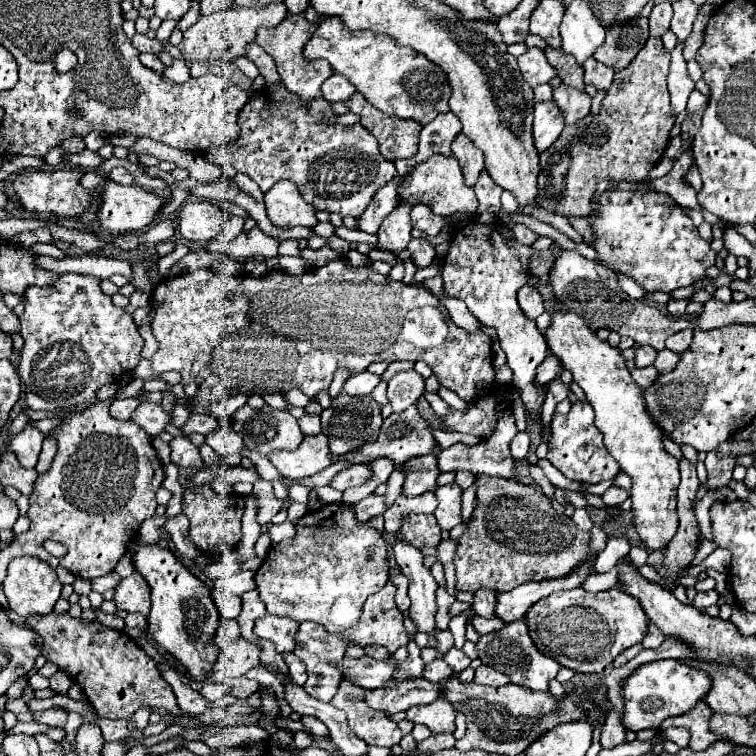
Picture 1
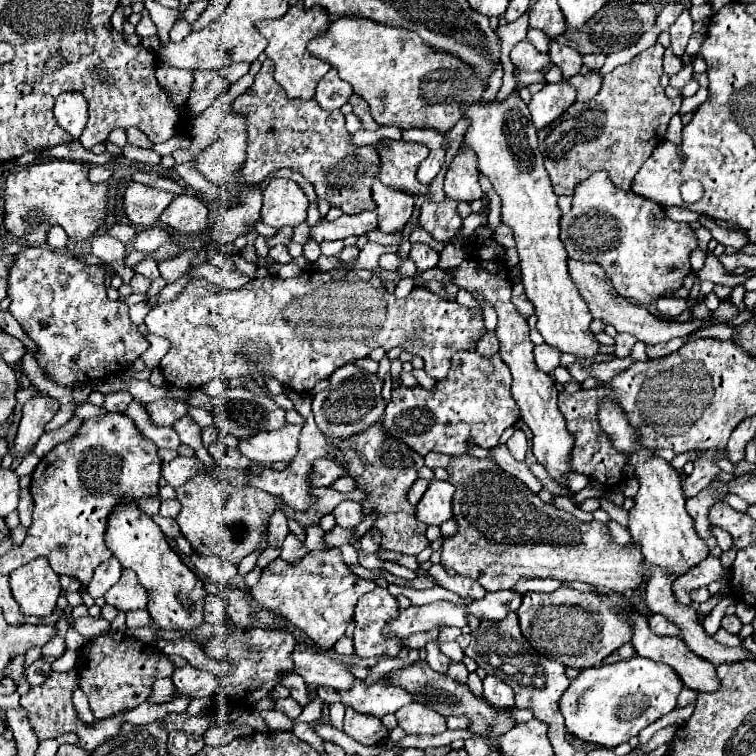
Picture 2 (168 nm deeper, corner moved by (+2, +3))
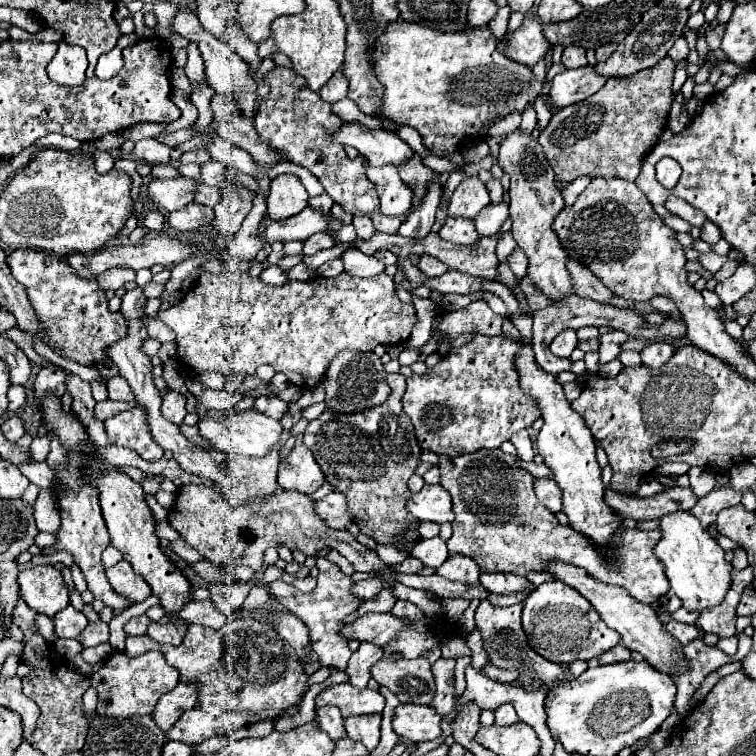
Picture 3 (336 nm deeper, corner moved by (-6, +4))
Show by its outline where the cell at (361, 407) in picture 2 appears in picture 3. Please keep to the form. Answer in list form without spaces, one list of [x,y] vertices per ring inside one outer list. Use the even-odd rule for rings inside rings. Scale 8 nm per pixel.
[[[342,351],[328,367],[324,375],[324,387],[326,387],[326,407],[336,409],[336,413],[358,413],[360,409],[372,409],[376,405],[382,405],[388,399],[388,389],[386,383],[386,371],[380,363],[380,357],[374,355],[372,351],[362,353],[362,351]]]

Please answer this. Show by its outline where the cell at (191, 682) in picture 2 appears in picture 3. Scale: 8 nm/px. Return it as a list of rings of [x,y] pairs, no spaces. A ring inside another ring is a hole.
[[[184,681],[184,683],[178,683],[176,689],[160,697],[152,715],[164,733],[178,721],[182,711],[192,709],[196,705],[198,691],[200,691],[200,685],[196,685],[194,681]]]

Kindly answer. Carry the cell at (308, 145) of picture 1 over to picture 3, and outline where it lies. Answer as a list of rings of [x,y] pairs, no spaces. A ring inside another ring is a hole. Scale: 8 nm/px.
[[[276,65],[272,71],[264,75],[264,83],[270,87],[268,97],[260,101],[254,127],[260,137],[264,137],[272,149],[276,149],[286,161],[306,167],[326,189],[326,193],[334,199],[334,203],[342,205],[350,215],[368,215],[376,227],[376,231],[394,235],[404,219],[392,219],[378,211],[378,193],[374,183],[366,177],[366,161],[364,157],[348,159],[344,147],[332,141],[334,133],[340,131],[344,121],[332,113],[332,107],[322,101],[322,97],[310,91],[302,77],[298,77],[292,69]]]

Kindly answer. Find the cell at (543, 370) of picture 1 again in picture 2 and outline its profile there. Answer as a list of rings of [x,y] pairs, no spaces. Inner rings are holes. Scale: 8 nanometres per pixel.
[[[542,344],[542,346],[536,346],[534,348],[534,356],[536,356],[536,364],[540,370],[544,370],[546,374],[552,374],[552,370],[556,366],[560,366],[560,350],[548,346],[548,344]]]

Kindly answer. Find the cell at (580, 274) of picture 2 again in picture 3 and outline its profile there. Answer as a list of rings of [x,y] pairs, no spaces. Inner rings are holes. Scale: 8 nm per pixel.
[[[570,259],[568,269],[572,273],[578,297],[586,297],[586,299],[592,299],[598,303],[608,303],[614,297],[614,293],[608,287],[604,287],[604,283],[580,261]]]

